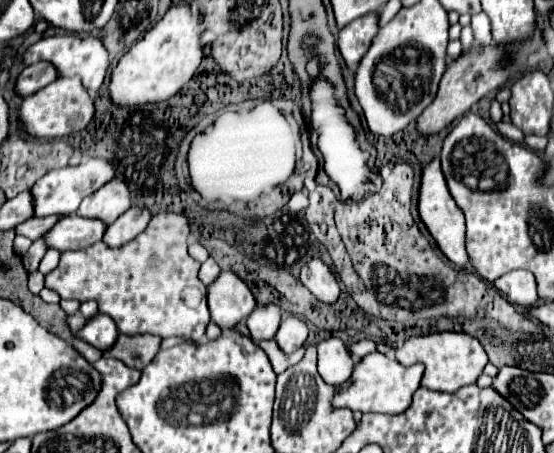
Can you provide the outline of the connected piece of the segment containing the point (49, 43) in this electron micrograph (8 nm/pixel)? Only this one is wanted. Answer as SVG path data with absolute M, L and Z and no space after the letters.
M51 36L51 38L43 38L37 44L33 44L27 54L25 54L25 64L35 64L35 62L53 62L57 64L57 70L61 72L61 76L81 76L85 88L89 88L89 92L97 92L105 80L107 68L111 64L109 60L109 52L103 46L101 38L95 36Z

